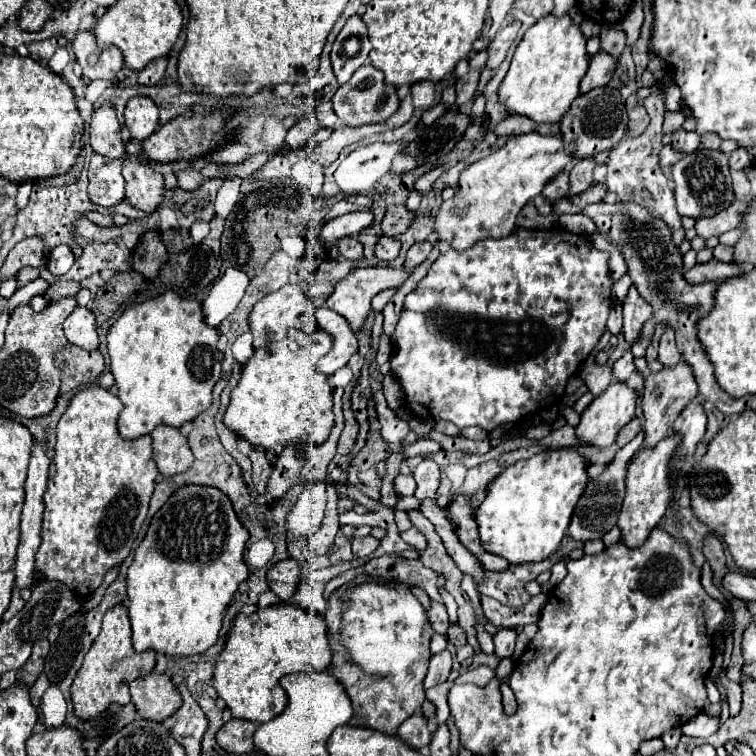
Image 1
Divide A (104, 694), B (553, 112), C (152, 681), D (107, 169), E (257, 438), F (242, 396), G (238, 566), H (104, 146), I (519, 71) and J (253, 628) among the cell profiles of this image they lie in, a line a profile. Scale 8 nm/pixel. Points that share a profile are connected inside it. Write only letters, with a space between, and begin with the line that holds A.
A
B I
C
D
E F
G
H
J

